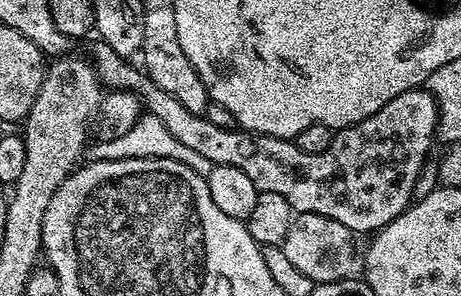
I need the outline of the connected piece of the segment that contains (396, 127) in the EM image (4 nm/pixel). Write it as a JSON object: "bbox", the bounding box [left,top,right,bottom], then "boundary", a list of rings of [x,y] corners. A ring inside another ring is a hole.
{"bbox":[88,39,438,235],"boundary":[[[100,39],[89,42],[90,53],[88,60],[98,73],[98,79],[107,90],[119,89],[128,91],[138,96],[149,116],[160,119],[164,127],[168,127],[171,135],[176,135],[180,143],[184,143],[191,151],[198,152],[208,163],[215,165],[227,165],[237,167],[256,183],[259,193],[276,191],[276,195],[288,199],[288,203],[294,208],[295,214],[311,213],[312,215],[324,215],[328,219],[336,219],[336,223],[344,223],[350,232],[355,235],[373,235],[379,229],[392,223],[396,215],[400,215],[412,203],[413,187],[417,176],[424,167],[427,158],[431,156],[430,148],[436,145],[438,132],[438,105],[434,102],[429,88],[419,87],[404,91],[404,95],[396,95],[392,103],[380,107],[376,115],[368,115],[355,125],[349,125],[346,129],[339,129],[332,139],[332,147],[328,151],[320,151],[320,155],[304,155],[300,147],[296,147],[293,140],[284,137],[273,137],[263,133],[247,133],[245,129],[216,127],[201,113],[193,113],[186,110],[176,98],[168,95],[161,87],[156,87],[152,79],[137,64],[131,63],[127,58],[116,55],[108,43]]]}

